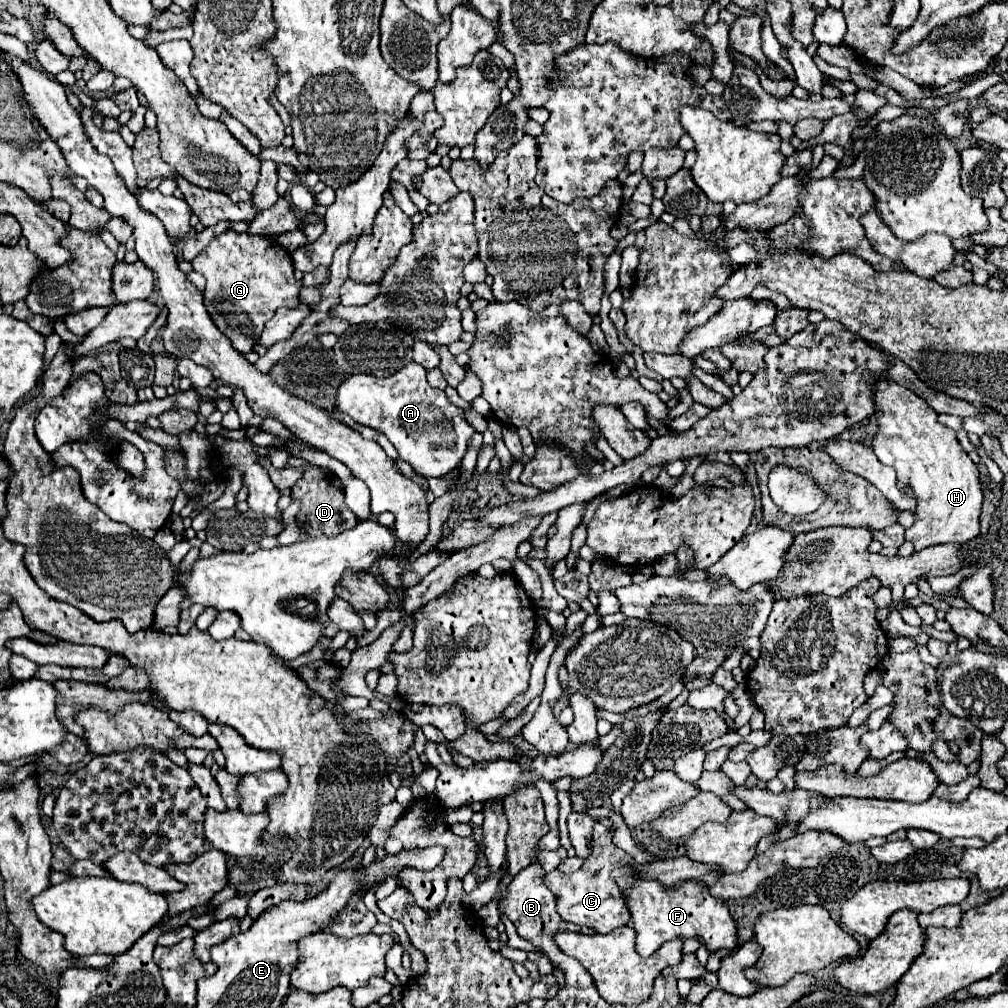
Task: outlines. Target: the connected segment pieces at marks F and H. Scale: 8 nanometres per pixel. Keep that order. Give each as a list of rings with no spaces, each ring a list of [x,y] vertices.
[[[619,867],[613,871],[613,879],[617,881],[617,885],[623,889],[625,897],[627,897],[627,905],[631,911],[631,919],[633,919],[633,929],[637,933],[635,937],[635,949],[641,957],[649,957],[651,953],[655,953],[665,941],[671,941],[675,937],[681,939],[697,939],[701,945],[707,947],[709,953],[717,951],[717,949],[737,949],[737,927],[735,921],[729,915],[727,905],[721,899],[715,899],[709,895],[709,891],[705,889],[705,885],[701,883],[691,883],[685,881],[681,887],[673,889],[673,891],[665,891],[663,885],[659,881],[645,881],[645,879],[637,879],[633,875],[633,871],[629,867]]]
[[[877,381],[875,385],[875,405],[877,411],[883,415],[877,417],[879,431],[873,439],[873,451],[879,457],[883,465],[889,465],[897,471],[897,485],[901,491],[911,491],[915,495],[915,523],[905,529],[905,539],[913,543],[915,551],[921,551],[931,545],[941,543],[967,543],[979,535],[979,515],[981,515],[981,483],[979,483],[979,471],[977,465],[967,457],[967,453],[961,449],[955,431],[941,425],[937,421],[937,413],[913,391],[907,387],[895,383],[895,381]]]

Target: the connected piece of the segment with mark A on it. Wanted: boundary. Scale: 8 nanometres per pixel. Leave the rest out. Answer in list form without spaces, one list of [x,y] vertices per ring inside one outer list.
[[[413,361],[389,377],[349,375],[339,387],[339,411],[353,417],[361,425],[367,425],[367,427],[387,435],[387,439],[395,445],[397,453],[401,455],[401,459],[407,461],[415,469],[417,475],[427,477],[427,479],[443,477],[451,469],[455,469],[467,451],[467,439],[475,433],[475,429],[465,419],[465,411],[455,407],[447,399],[445,391],[433,389],[427,383],[427,371]]]

